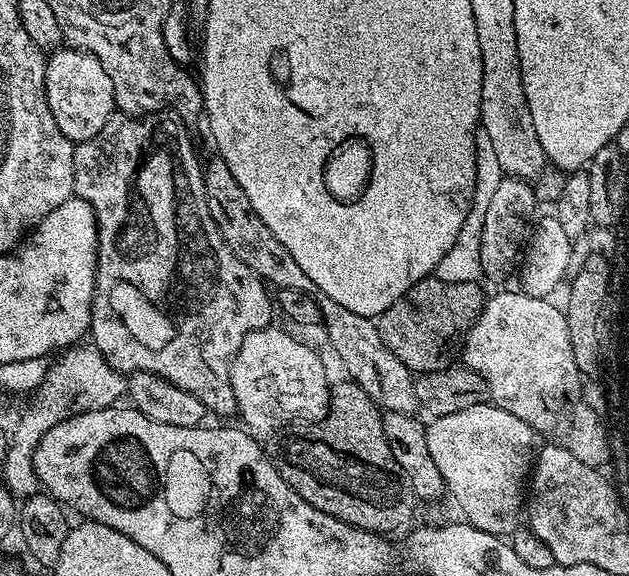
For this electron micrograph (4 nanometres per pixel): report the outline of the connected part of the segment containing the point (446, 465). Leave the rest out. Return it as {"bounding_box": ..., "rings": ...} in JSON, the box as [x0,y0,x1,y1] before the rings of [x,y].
{"bounding_box":[425,402,536,538],"rings":[[[491,402],[468,406],[465,410],[455,411],[454,414],[437,416],[430,423],[425,429],[430,456],[443,476],[449,495],[452,494],[459,508],[466,514],[467,523],[501,538],[512,535],[522,518],[522,488],[524,486],[525,489],[534,464],[532,444],[536,436],[532,428],[514,414]]]}

